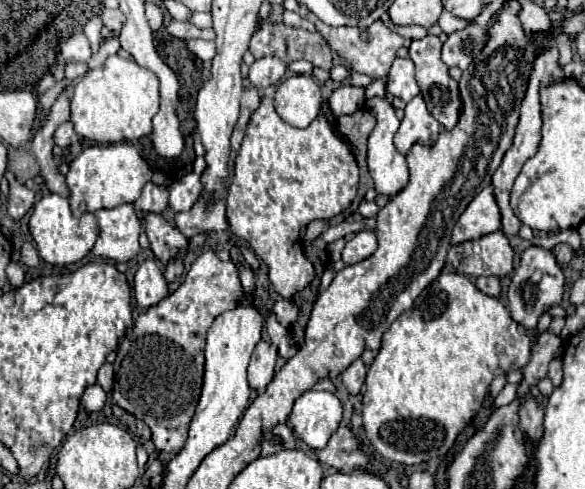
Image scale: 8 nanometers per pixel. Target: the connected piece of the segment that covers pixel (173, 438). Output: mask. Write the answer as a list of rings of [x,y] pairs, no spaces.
[[[204,251],[198,255],[198,259],[192,263],[190,271],[186,273],[186,279],[182,285],[164,297],[158,305],[150,307],[148,311],[140,313],[136,319],[130,337],[124,339],[124,345],[118,349],[118,357],[114,363],[114,391],[112,401],[122,407],[124,411],[132,413],[136,419],[144,421],[152,429],[152,441],[156,449],[178,453],[188,437],[188,425],[194,417],[194,409],[200,399],[200,377],[204,377],[204,345],[206,345],[206,333],[218,317],[218,313],[224,313],[230,309],[230,305],[236,305],[242,295],[242,285],[238,279],[238,271],[232,261],[220,261],[214,251]]]

